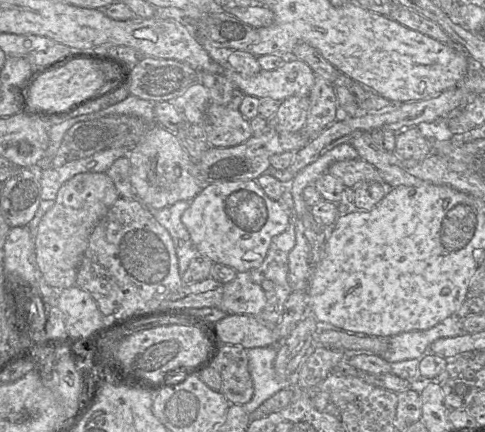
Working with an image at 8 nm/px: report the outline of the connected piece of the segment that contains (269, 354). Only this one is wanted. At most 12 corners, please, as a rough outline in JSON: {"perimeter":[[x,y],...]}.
{"perimeter":[[277,346],[246,350],[254,394],[250,414],[291,380],[275,374]]}

